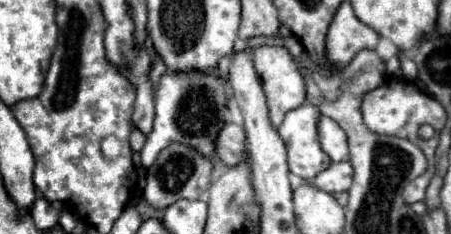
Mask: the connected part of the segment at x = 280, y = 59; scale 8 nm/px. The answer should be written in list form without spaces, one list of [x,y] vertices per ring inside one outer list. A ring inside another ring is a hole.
[[[283,45],[257,47],[253,51],[253,65],[255,65],[255,71],[257,71],[259,79],[261,79],[265,97],[267,97],[269,121],[271,121],[273,127],[279,127],[279,123],[283,123],[283,117],[285,117],[287,111],[297,109],[297,107],[301,107],[305,103],[305,81],[303,81],[303,75],[299,73],[297,63],[293,61],[291,53]]]

